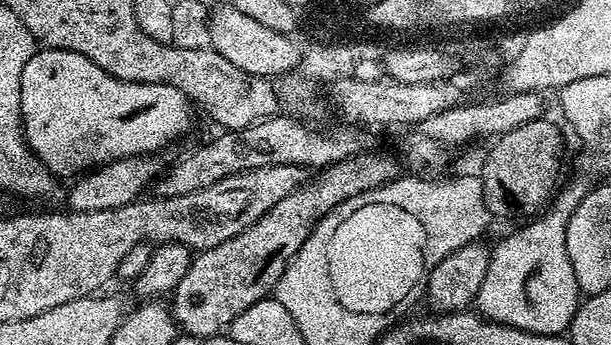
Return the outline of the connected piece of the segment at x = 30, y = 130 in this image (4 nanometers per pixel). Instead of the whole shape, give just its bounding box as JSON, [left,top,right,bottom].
[20,47,190,177]

